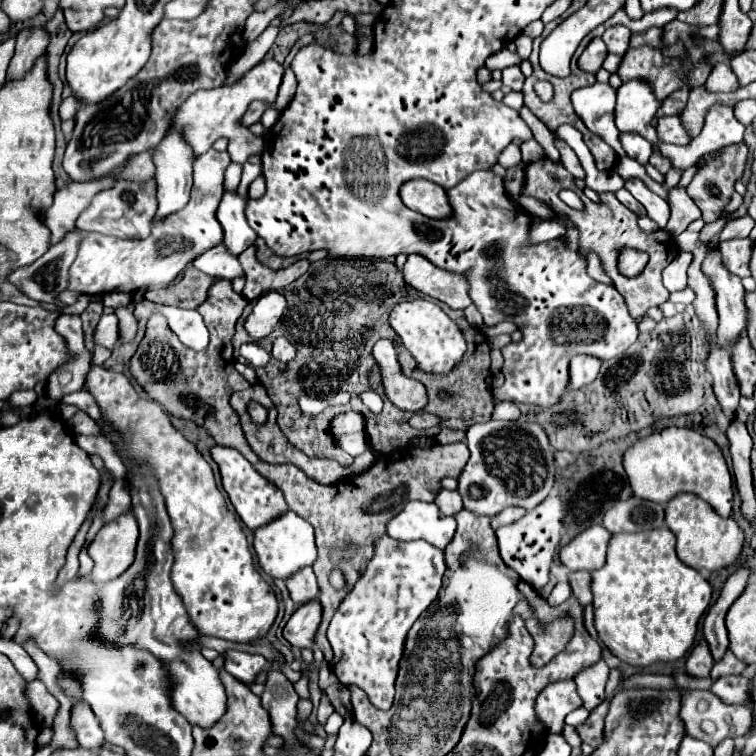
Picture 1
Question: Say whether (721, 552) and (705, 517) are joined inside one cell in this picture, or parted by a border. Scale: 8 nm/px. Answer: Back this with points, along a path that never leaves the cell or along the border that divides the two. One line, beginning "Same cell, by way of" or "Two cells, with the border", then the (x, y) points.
Same cell, by way of (714, 553), (711, 541)

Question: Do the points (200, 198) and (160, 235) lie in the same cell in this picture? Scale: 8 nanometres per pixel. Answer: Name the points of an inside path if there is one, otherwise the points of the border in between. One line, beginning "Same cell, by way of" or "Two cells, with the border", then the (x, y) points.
Same cell, by way of (191, 227)

